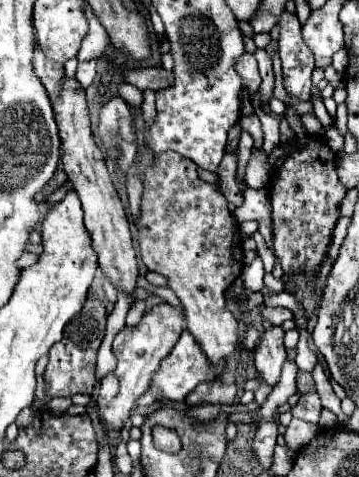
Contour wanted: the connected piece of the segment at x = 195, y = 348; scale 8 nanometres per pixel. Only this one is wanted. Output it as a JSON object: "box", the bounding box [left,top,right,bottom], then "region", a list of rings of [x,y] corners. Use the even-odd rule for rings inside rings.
{"box":[136,330,225,406],"region":[[[183,330],[179,342],[171,350],[171,354],[161,362],[161,368],[155,372],[153,382],[151,382],[147,392],[137,400],[136,406],[150,405],[157,402],[157,400],[161,400],[161,398],[167,398],[167,400],[173,400],[173,402],[185,400],[185,396],[189,392],[193,392],[197,384],[211,382],[217,376],[217,372],[221,372],[223,368],[225,368],[223,364],[215,364],[215,366],[209,364],[207,356],[203,354],[203,350],[195,342],[195,338],[187,330]]]}

